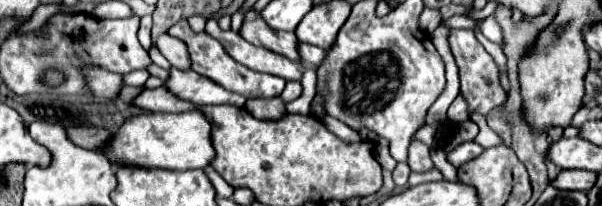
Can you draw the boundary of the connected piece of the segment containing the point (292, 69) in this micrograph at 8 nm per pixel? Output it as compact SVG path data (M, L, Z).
M208 19L206 33L216 37L228 49L228 53L232 53L232 57L236 57L236 61L240 61L242 65L248 65L254 71L278 75L278 77L282 77L286 81L300 81L302 79L302 73L306 69L304 63L292 61L292 59L288 59L288 57L284 57L280 53L274 53L270 49L250 45L238 33L222 31L218 27L216 19Z

